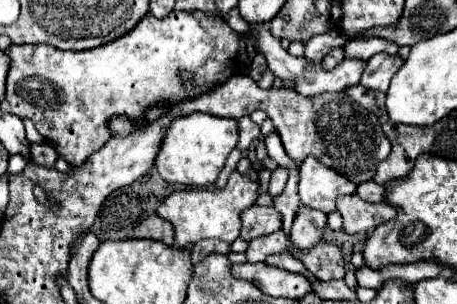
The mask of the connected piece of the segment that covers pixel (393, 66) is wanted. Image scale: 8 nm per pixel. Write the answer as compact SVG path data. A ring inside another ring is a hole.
M378 53L372 59L368 59L366 69L362 73L360 85L364 85L366 89L376 89L386 93L390 79L392 79L392 71L396 73L402 67L402 59L398 55L386 55L386 53Z

